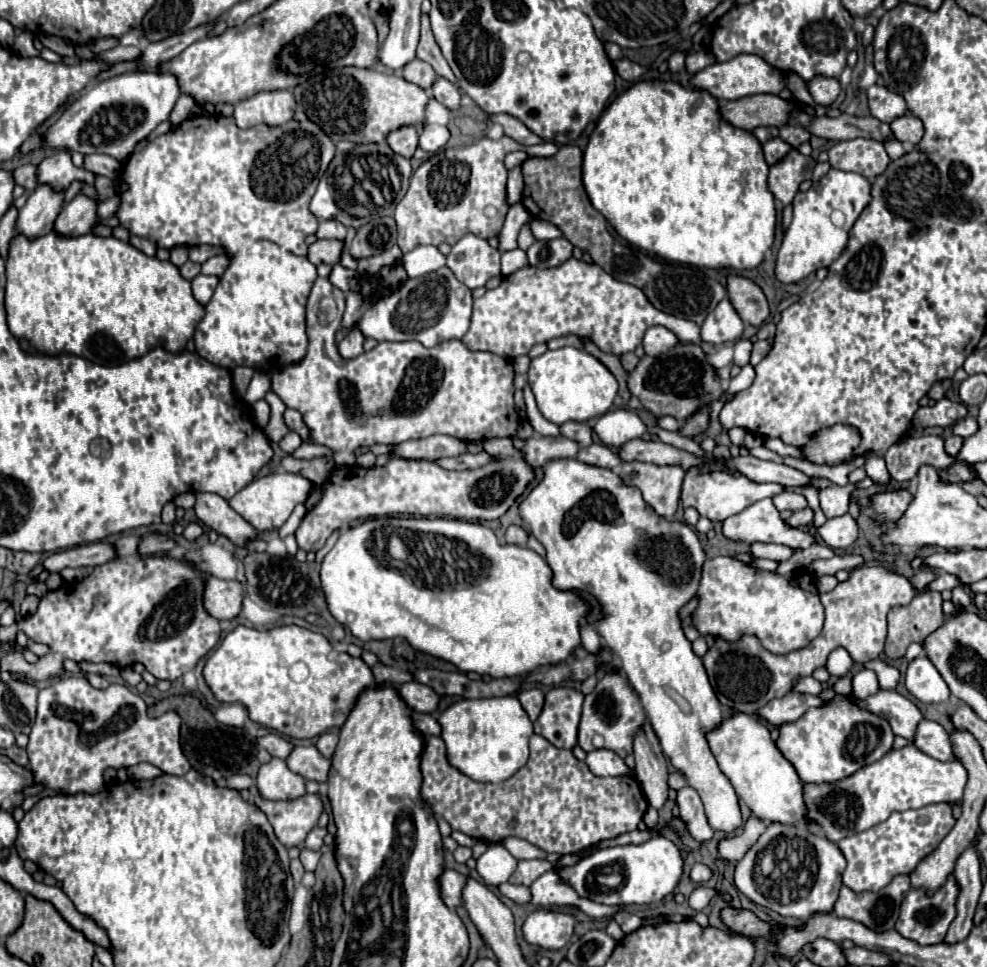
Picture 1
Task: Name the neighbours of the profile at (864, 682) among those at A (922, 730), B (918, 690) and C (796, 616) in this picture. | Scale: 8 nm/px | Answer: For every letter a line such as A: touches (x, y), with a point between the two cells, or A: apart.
A: apart
B: apart
C: apart

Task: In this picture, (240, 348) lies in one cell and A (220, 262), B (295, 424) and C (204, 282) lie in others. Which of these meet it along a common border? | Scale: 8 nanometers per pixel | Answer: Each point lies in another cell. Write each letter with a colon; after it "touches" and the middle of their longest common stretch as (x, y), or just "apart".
A: touches (227, 267)
B: apart
C: touches (213, 291)

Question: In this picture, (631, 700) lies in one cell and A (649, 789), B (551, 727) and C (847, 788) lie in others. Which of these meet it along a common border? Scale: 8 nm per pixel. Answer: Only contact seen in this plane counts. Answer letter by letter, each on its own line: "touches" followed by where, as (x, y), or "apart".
A: touches (634, 735)
B: touches (579, 720)
C: apart

